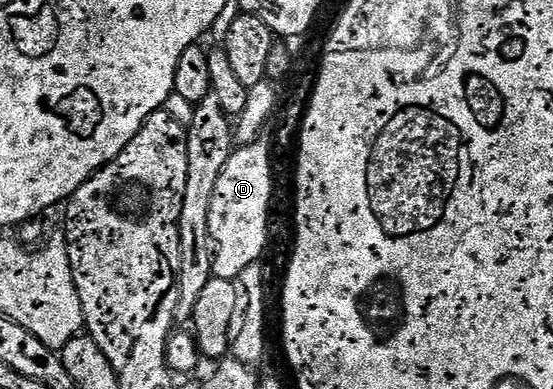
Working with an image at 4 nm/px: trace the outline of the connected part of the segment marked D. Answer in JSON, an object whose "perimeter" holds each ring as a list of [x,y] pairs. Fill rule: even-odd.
{"perimeter":[[[264,138],[243,143],[233,149],[230,158],[223,167],[222,175],[214,188],[214,197],[210,202],[210,234],[213,250],[213,271],[215,277],[235,281],[252,264],[257,263],[268,242],[268,218],[272,202],[272,184],[274,188],[274,168],[270,166],[270,148]]]}

